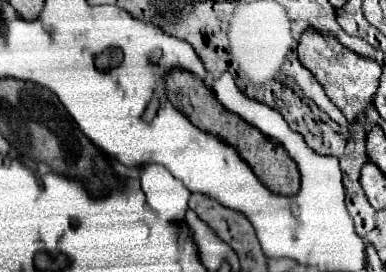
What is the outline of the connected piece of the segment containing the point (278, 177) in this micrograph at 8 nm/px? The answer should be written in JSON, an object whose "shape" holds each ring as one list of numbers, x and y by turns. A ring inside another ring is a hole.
{"shape":[[174,70,168,74,168,100,172,100,172,104,202,132,212,134,216,138,220,138,222,142,230,144,232,148,236,148,236,152,240,154,240,158,252,168,252,172,258,176,258,180,274,194,278,196,294,196,300,190,300,172,296,162,286,154,286,150,264,138,254,126,246,124,240,116,228,112,218,100,216,96,204,86,202,80,198,80,196,76,192,76,190,72,182,72,182,70]]}

